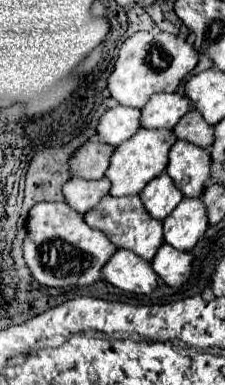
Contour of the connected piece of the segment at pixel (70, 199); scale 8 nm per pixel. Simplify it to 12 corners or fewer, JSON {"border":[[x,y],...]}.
{"border":[[70,178],[66,204],[80,214],[108,194],[110,182]]}

